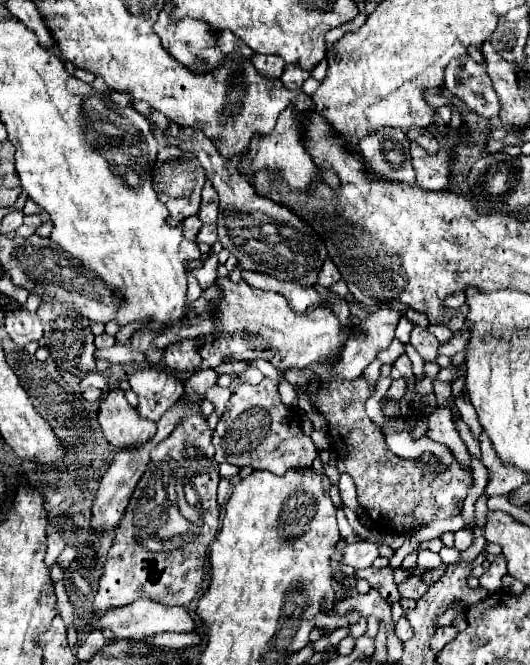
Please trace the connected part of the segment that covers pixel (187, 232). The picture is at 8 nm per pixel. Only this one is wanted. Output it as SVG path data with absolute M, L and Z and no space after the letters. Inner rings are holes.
M188 216L186 220L182 220L182 228L184 228L184 236L188 236L190 240L194 240L196 238L196 234L198 234L198 230L200 230L200 220L196 218L196 216Z

